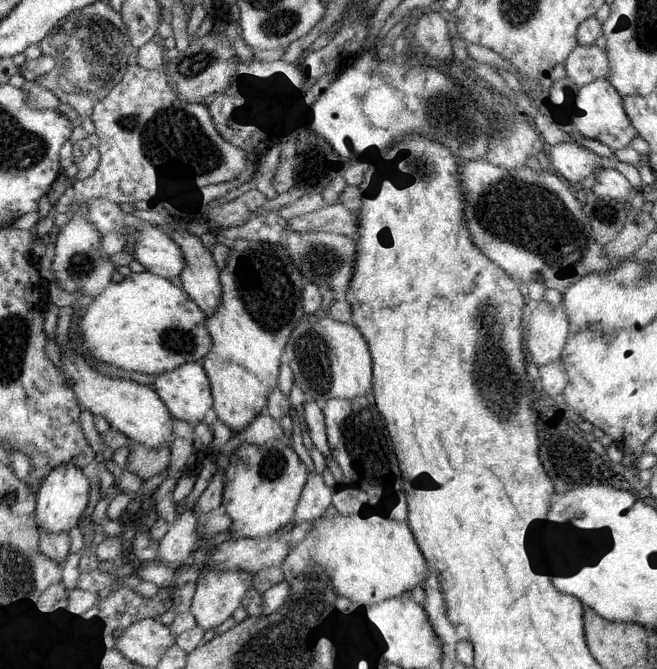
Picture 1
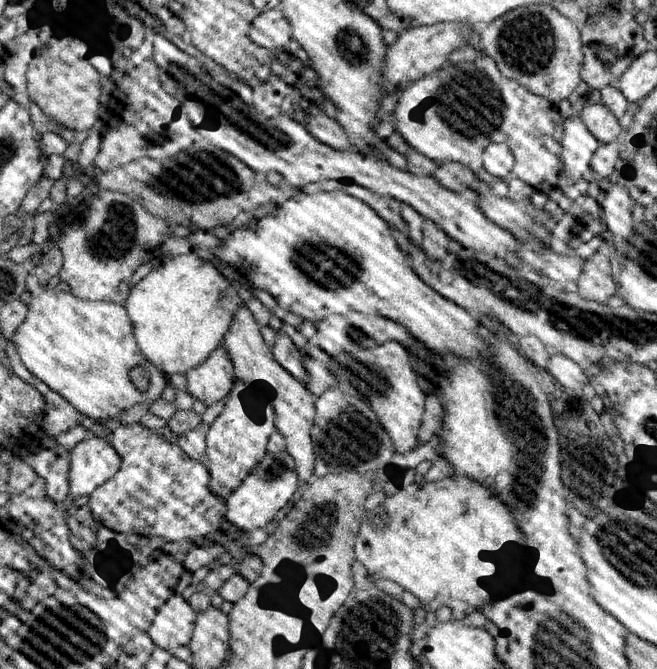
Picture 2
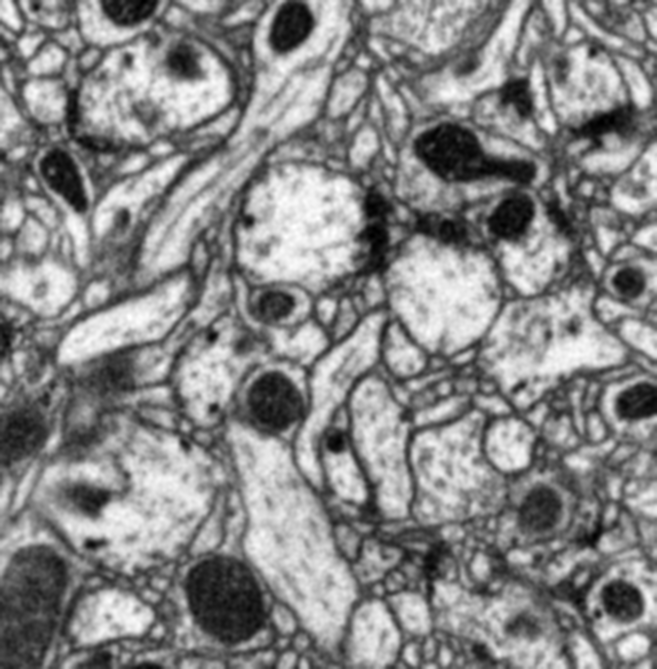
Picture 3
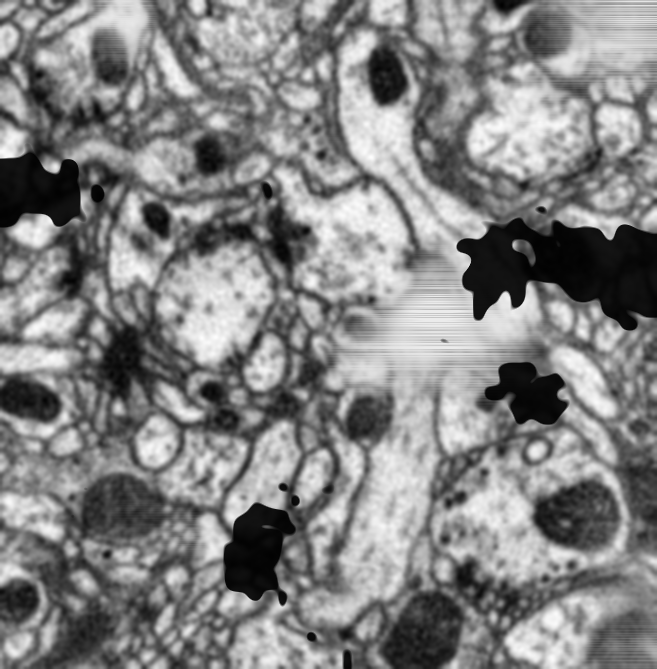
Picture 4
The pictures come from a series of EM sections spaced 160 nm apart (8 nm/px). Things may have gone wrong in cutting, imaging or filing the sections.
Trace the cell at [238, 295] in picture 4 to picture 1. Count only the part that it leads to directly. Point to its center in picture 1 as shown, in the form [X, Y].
[149, 324]

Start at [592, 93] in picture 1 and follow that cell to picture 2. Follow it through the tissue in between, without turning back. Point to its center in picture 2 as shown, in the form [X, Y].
[648, 70]

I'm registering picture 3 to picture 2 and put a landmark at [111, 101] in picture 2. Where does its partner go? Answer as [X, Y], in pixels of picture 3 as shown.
[537, 89]

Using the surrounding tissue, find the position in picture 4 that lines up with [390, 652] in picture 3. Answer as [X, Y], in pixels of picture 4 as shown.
[238, 636]

